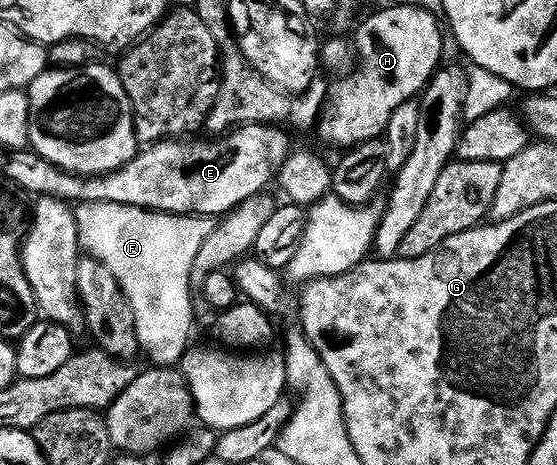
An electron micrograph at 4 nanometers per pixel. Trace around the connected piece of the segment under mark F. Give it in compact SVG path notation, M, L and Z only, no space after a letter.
M85 203L77 206L75 213L81 248L91 258L106 265L110 273L114 273L118 285L130 301L141 348L152 354L151 362L155 366L177 366L190 346L188 338L196 323L196 311L192 308L194 296L190 291L190 269L194 266L194 259L202 249L203 242L212 233L213 220L198 215L167 215L161 211L143 211L137 207L123 207L113 203Z

